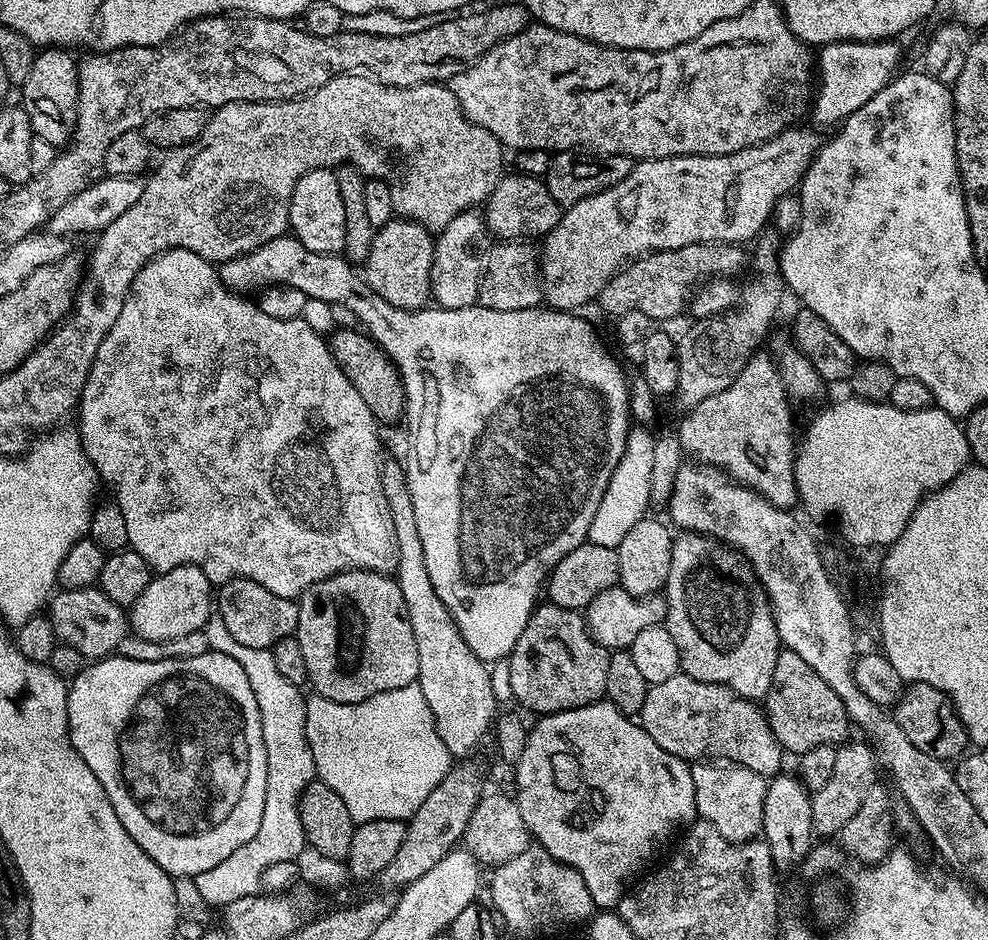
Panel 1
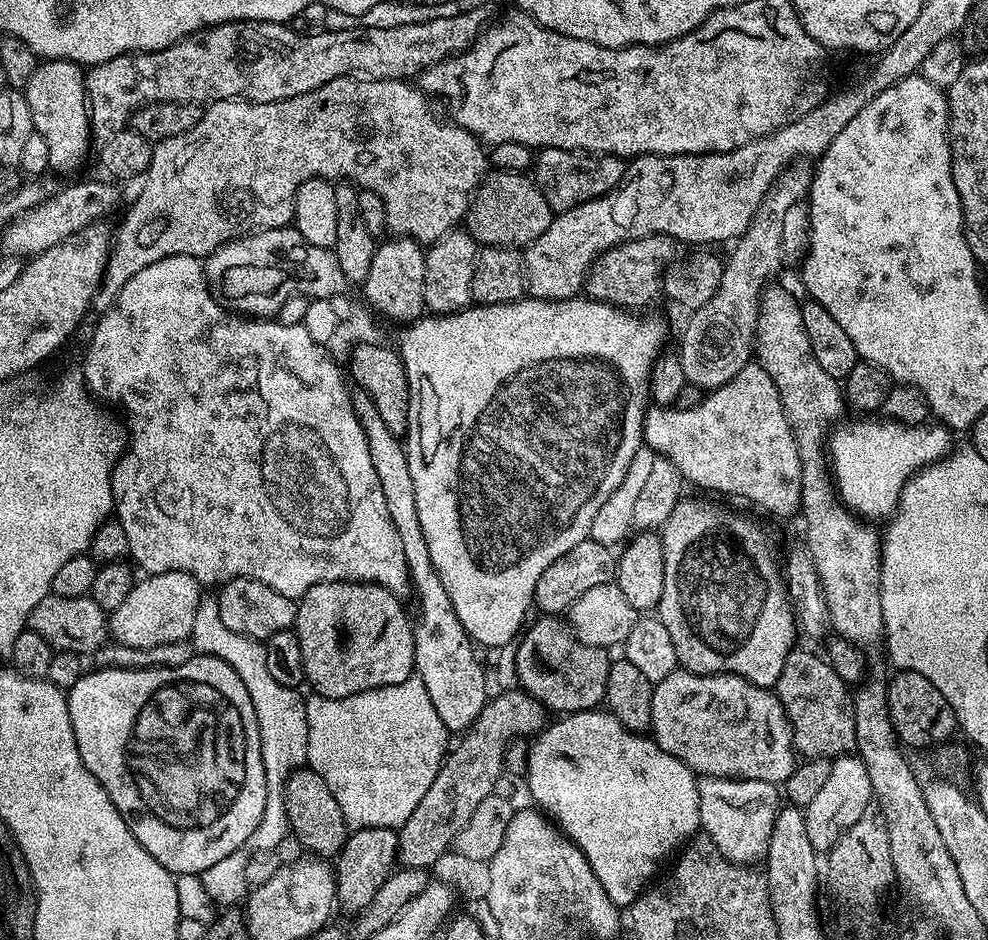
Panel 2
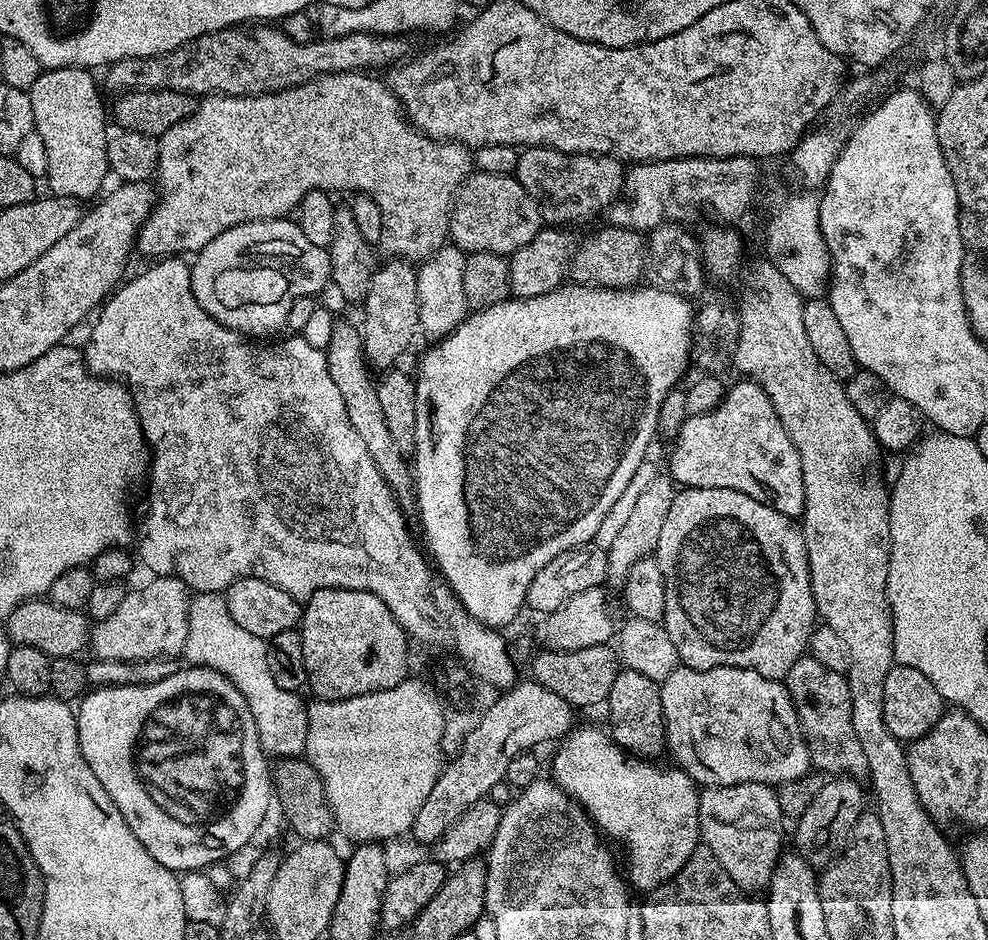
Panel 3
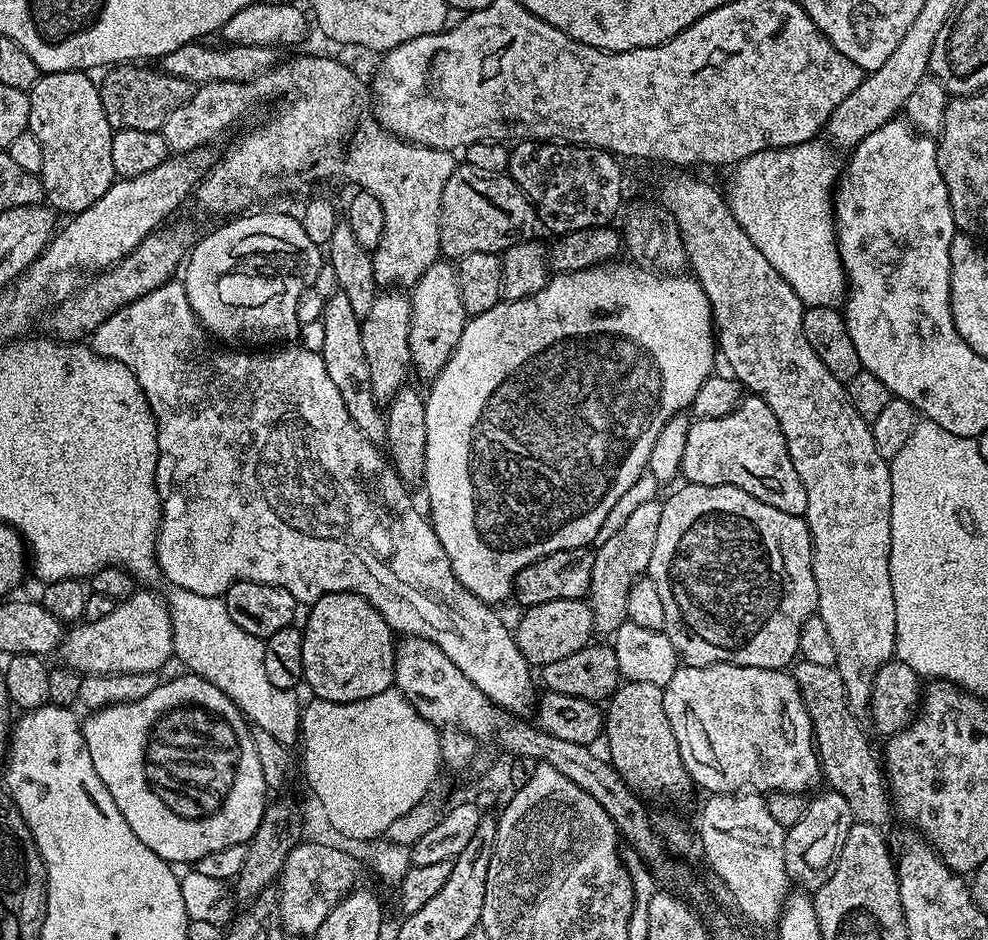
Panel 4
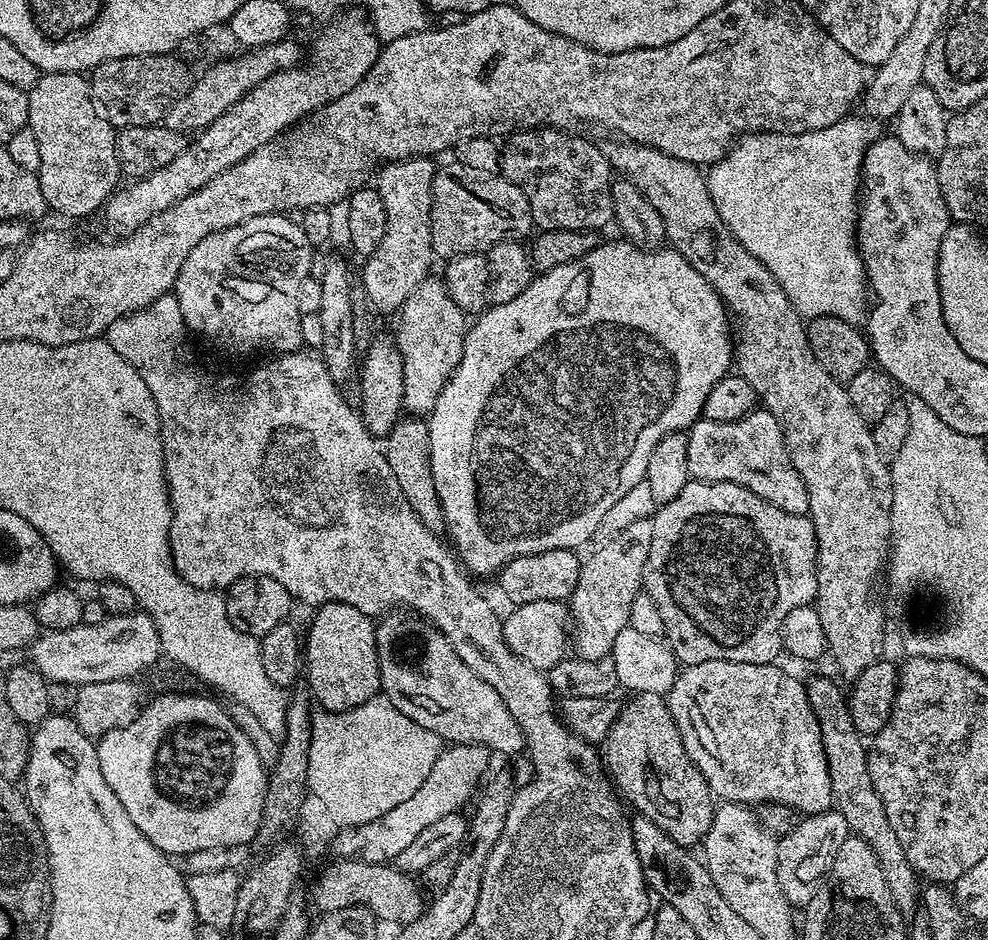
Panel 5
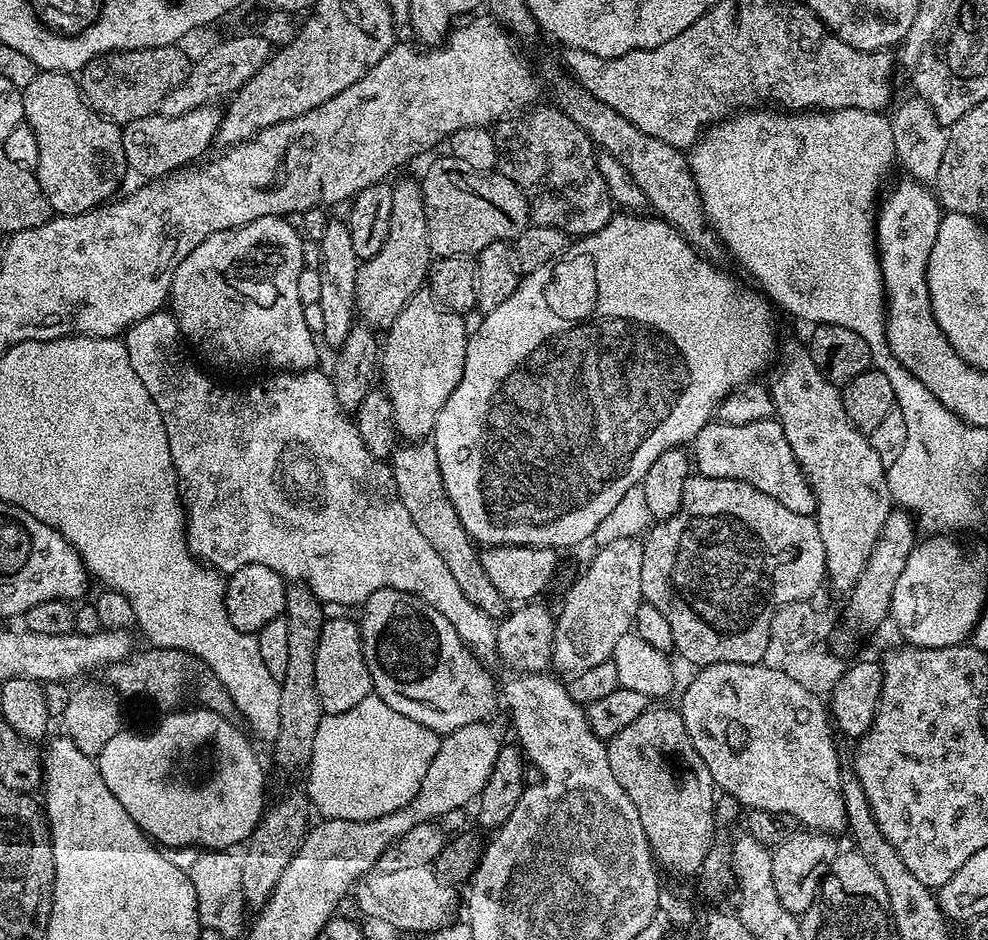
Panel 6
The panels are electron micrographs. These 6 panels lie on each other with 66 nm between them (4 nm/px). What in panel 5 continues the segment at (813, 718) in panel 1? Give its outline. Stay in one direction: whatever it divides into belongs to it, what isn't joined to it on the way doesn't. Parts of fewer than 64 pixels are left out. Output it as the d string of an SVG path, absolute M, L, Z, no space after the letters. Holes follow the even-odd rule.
M828 676L814 677L812 681L807 681L806 687L810 706L818 718L818 730L822 734L835 807L842 818L846 818L849 833L862 838L862 842L874 850L882 878L886 878L886 886L890 886L890 898L894 898L900 913L909 914L915 908L917 911L922 900L922 884L906 858L906 850L902 850L902 842L898 842L898 834L894 834L890 827L890 818L886 818L886 810L882 806L882 798L878 798L878 790L874 790L874 782L870 782L866 740L850 718L845 689L840 689Z

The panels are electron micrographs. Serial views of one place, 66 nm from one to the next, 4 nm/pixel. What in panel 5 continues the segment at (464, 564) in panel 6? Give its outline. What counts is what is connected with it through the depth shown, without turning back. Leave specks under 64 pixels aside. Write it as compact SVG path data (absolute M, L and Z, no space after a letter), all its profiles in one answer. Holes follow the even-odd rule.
M409 415L401 418L390 430L390 434L383 441L382 451L386 462L390 462L390 470L394 470L394 478L398 478L398 486L416 511L416 516L431 532L440 534L445 531L444 511L438 498L438 490L434 486L432 473L432 455L430 454L430 430L427 419Z

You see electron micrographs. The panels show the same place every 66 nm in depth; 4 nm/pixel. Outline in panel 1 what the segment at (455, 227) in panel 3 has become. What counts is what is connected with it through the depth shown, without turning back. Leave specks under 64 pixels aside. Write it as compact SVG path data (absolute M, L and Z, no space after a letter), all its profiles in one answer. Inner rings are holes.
M523 174L501 176L498 186L494 186L482 205L482 215L489 233L501 241L532 238L528 236L543 238L550 230L554 230L554 226L558 226L561 211L562 206L554 202L547 183L541 177Z

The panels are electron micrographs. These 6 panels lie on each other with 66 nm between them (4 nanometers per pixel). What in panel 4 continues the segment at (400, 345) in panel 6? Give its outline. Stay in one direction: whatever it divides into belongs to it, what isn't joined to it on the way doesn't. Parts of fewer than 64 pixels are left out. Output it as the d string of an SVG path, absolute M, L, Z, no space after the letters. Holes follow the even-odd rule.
M447 259L435 260L426 270L426 274L422 274L422 278L418 278L418 282L410 288L410 354L415 375L417 372L425 382L435 380L442 366L446 366L450 354L458 346L458 338L462 338L465 324L470 319L462 306L456 269L457 265Z

